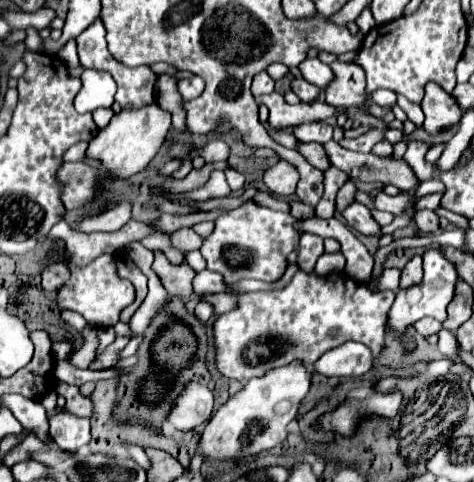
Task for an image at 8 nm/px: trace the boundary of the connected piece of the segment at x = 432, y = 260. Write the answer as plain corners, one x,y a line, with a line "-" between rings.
428,250
424,252
424,280
420,282
420,286
412,286
408,290
398,290
394,304
388,310
388,320
386,320
386,328
390,328
396,336
406,334
406,330
420,318
430,316
438,322
444,322
446,318
446,306
454,296
454,286
456,286
458,274
456,268
440,254
440,250

